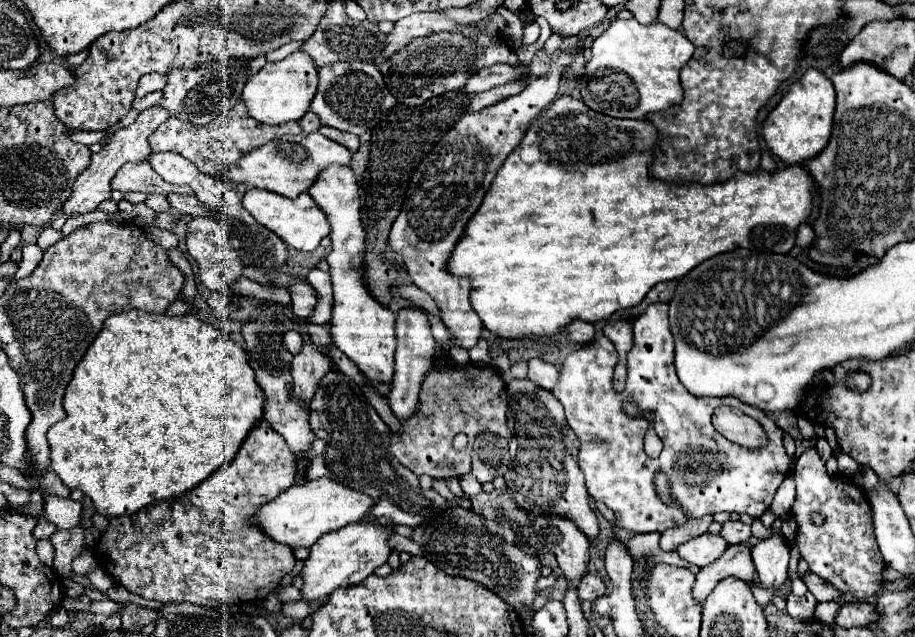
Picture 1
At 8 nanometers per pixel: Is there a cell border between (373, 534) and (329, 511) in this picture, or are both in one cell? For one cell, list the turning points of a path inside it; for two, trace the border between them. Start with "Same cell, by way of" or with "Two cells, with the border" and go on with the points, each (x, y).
Two cells, with the border (310, 548), (326, 533), (336, 532), (352, 523), (360, 522)

